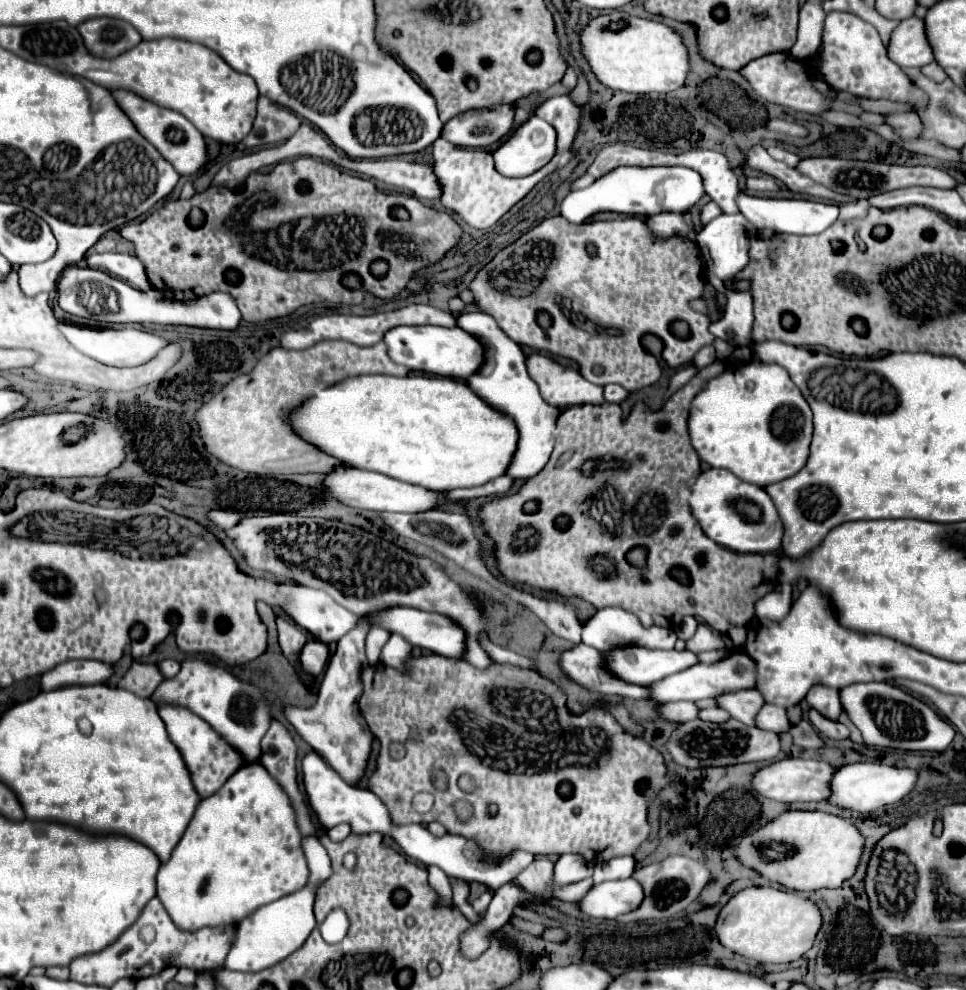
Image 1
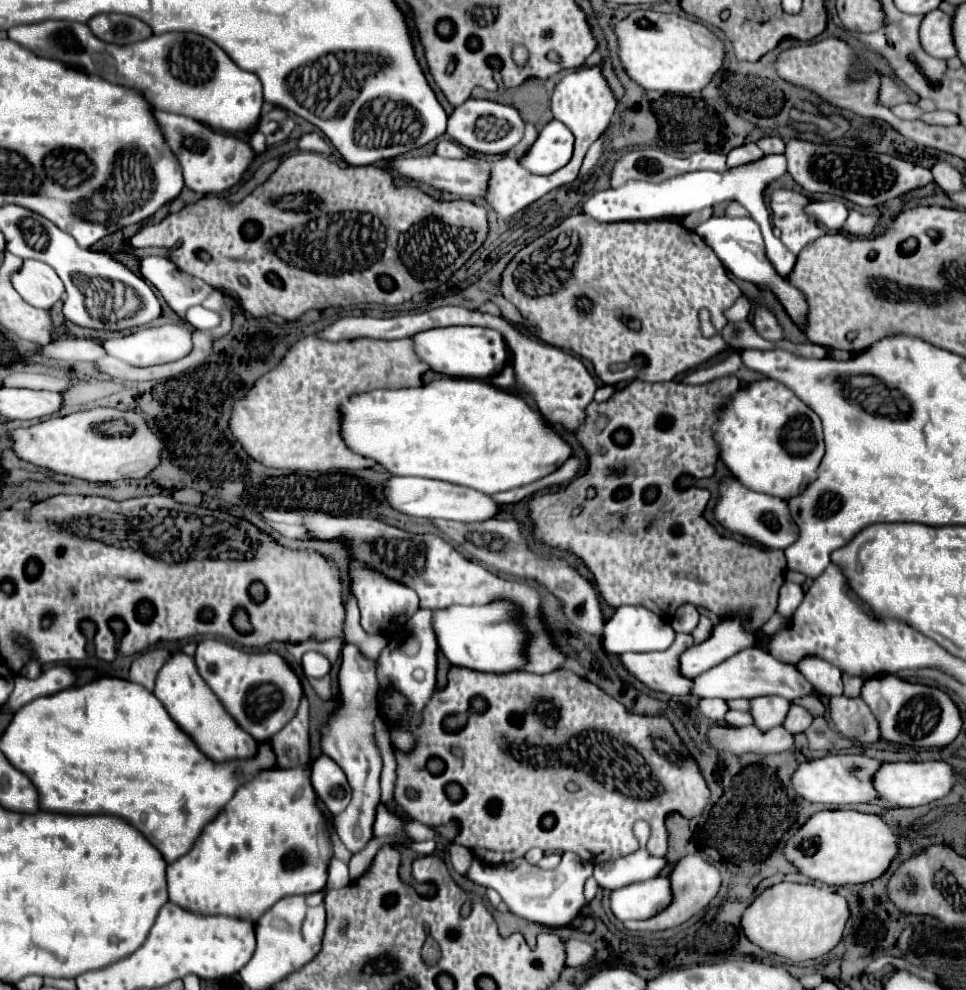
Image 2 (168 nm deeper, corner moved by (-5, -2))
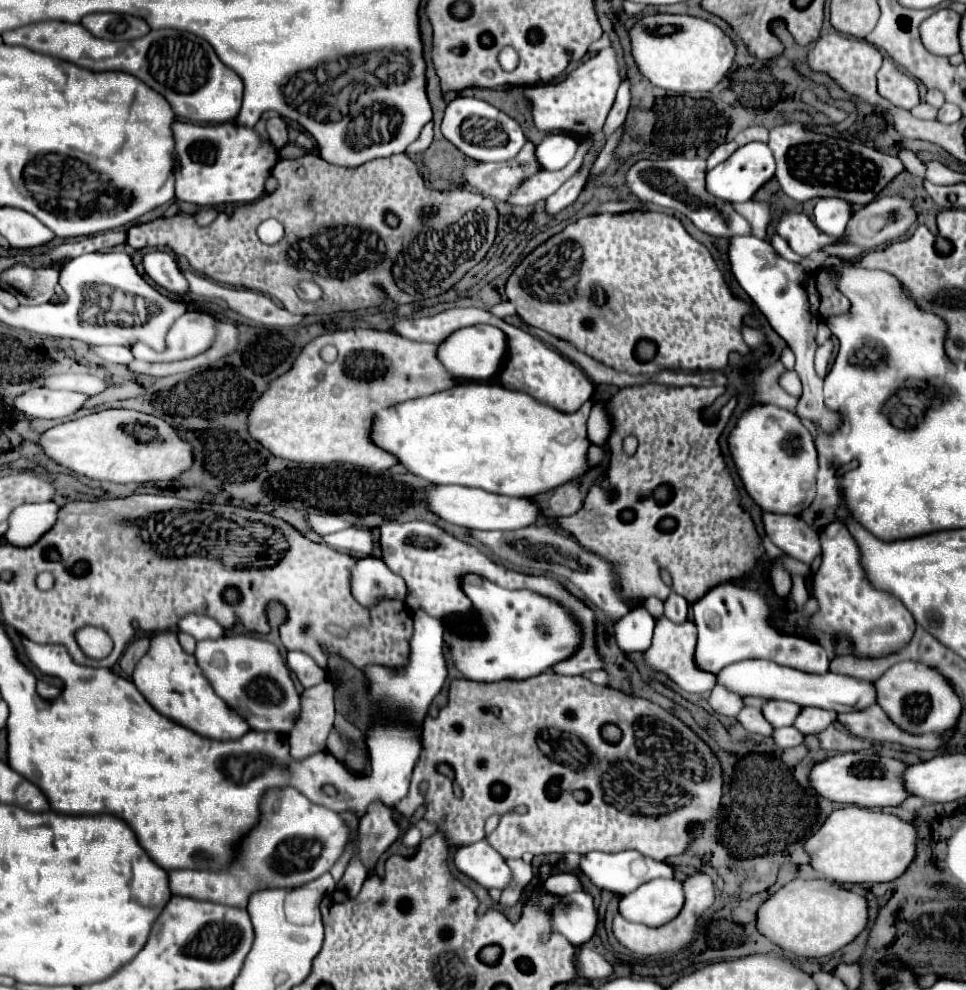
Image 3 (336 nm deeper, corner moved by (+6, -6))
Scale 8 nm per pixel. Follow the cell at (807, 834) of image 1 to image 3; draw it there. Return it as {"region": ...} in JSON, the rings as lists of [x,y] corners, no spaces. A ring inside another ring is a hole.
{"region":[[[845,806],[835,810],[827,822],[807,840],[805,850],[811,854],[811,866],[827,880],[837,882],[891,882],[905,874],[915,858],[917,830],[899,816],[875,812],[871,808]]]}

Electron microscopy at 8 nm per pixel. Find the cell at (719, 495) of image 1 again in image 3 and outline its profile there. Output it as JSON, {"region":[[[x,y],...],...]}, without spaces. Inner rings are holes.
{"region":[[[763,514],[765,532],[773,544],[777,544],[791,558],[811,564],[815,556],[821,554],[819,534],[799,516],[787,514]]]}

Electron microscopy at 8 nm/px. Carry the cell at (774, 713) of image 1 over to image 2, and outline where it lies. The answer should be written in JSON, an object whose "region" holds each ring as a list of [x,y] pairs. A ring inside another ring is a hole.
{"region":[[[790,704],[790,710],[786,714],[786,720],[782,722],[782,728],[790,730],[792,734],[798,734],[798,732],[804,732],[812,722],[812,716],[808,710],[804,710],[802,706],[796,706],[796,704]]]}

